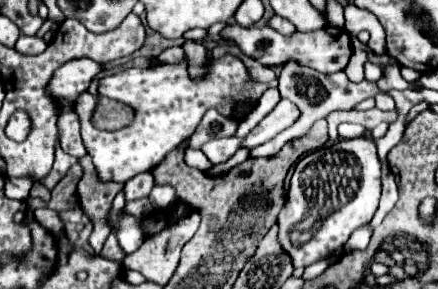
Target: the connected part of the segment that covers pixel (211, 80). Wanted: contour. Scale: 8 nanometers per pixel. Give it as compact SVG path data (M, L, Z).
M224 55L220 59L208 57L206 65L210 65L210 73L204 77L204 81L190 79L186 61L180 65L154 65L148 69L132 67L100 79L98 95L124 101L136 111L134 121L120 131L98 131L92 125L92 103L76 103L84 145L92 155L102 181L126 183L134 175L154 169L172 149L194 133L202 115L210 107L218 107L222 115L234 117L242 109L256 105L266 89L278 85L278 81L252 83L242 61L232 55Z

